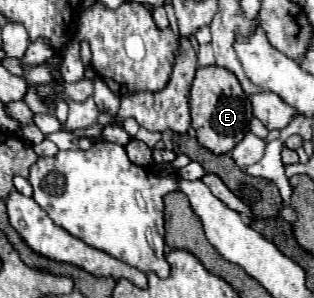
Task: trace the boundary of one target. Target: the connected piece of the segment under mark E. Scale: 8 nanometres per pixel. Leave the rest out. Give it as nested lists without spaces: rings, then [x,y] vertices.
[[[216,65],[200,67],[196,71],[190,91],[190,113],[192,113],[192,127],[196,129],[200,145],[204,145],[216,155],[232,151],[248,133],[248,123],[252,119],[250,103],[234,73]]]

